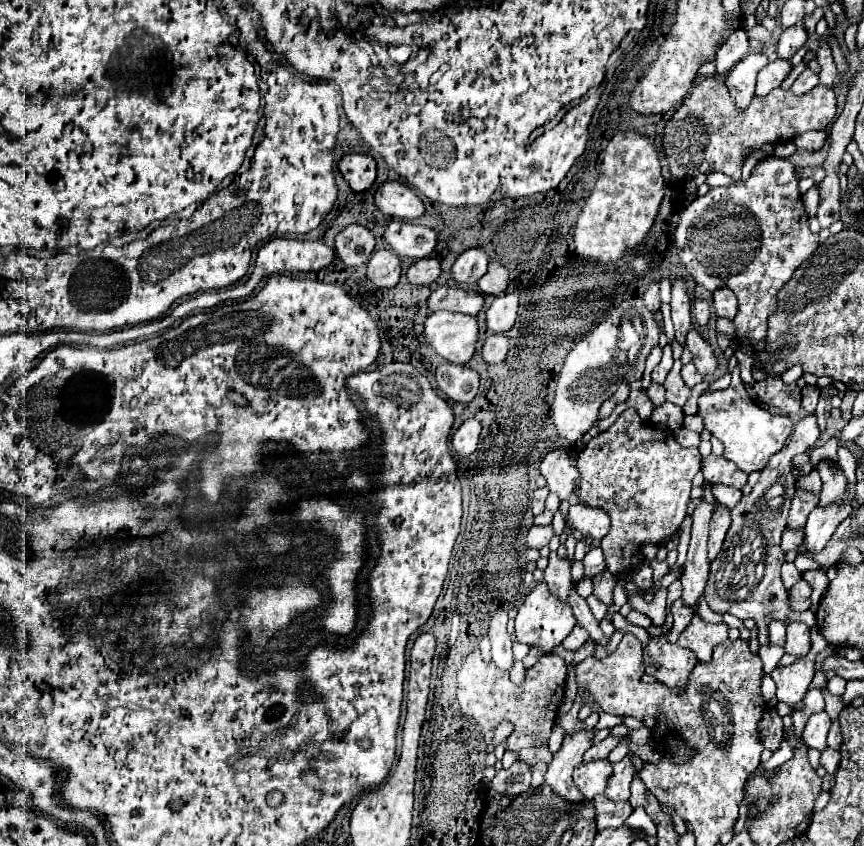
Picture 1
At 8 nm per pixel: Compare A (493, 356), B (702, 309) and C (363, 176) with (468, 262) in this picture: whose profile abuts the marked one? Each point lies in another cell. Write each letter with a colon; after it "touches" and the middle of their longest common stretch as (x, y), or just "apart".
A: apart
B: apart
C: apart

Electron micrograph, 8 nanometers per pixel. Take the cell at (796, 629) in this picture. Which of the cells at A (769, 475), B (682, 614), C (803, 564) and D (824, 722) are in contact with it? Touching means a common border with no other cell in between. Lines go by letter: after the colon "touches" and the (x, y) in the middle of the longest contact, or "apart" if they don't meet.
A: touches (799, 621)
B: apart
C: apart
D: apart

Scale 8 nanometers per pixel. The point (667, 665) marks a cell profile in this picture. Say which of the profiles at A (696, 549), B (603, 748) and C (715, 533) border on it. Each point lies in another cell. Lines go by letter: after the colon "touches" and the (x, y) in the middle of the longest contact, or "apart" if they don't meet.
A: apart
B: apart
C: apart

